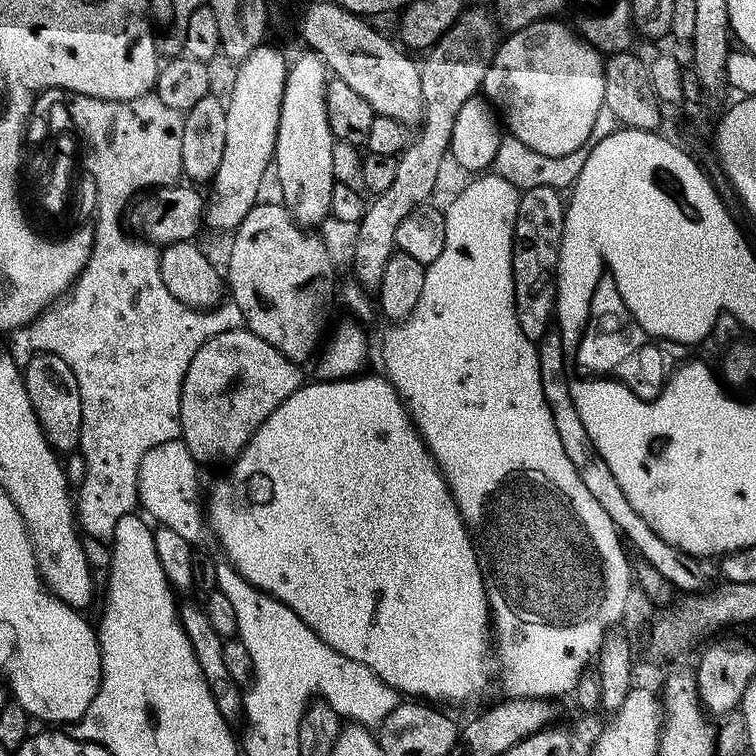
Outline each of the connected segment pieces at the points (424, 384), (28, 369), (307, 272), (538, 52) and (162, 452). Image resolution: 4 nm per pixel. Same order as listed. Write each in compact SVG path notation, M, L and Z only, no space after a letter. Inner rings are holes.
M480 174L469 179L468 185L450 208L443 211L445 218L445 248L432 264L424 270L422 295L418 297L418 306L404 320L393 323L384 336L384 368L386 379L396 388L403 400L412 422L415 424L424 445L432 451L440 473L452 492L454 502L462 514L464 524L478 549L480 573L484 579L484 589L488 595L490 628L494 633L494 652L498 657L498 668L504 671L504 684L513 697L538 696L553 698L563 692L571 693L578 678L593 663L600 651L604 636L609 629L619 625L626 610L627 595L634 590L634 568L628 565L625 541L617 532L610 514L594 502L590 490L586 490L578 470L566 458L562 450L562 441L558 439L558 430L550 418L550 406L542 392L542 380L539 377L539 354L537 345L518 326L518 314L514 306L514 278L512 277L512 235L518 214L518 202L521 189L514 187L506 178L495 174Z
M37 353L23 367L27 396L49 446L58 454L73 453L80 445L84 426L84 407L77 376L62 358L52 353Z
M256 203L234 229L232 249L228 252L228 272L226 268L226 287L231 303L242 310L247 331L254 333L262 342L270 342L274 350L286 354L286 358L297 362L304 359L316 348L320 335L324 332L324 323L328 320L328 307L332 304L332 295L337 295L336 268L332 265L332 256L328 248L311 231L297 223L292 213L283 203L266 205Z
M549 20L536 21L530 26L515 31L506 36L499 43L495 54L492 58L489 68L483 78L481 89L483 95L491 102L492 106L499 112L505 129L509 135L518 138L520 142L526 144L530 149L535 150L538 154L545 154L551 157L564 157L566 154L573 153L574 150L585 147L590 141L593 132L594 122L598 110L605 105L605 76L604 76L604 60L601 53L589 44L580 41L576 36L558 22L548 22Z
M177 438L151 448L146 458L142 458L138 470L139 507L144 507L143 511L157 525L170 526L170 530L182 534L182 538L186 538L194 546L199 545L199 540L204 535L207 537L210 532L206 523L206 508L201 503L202 488L200 492L200 476L196 473L196 468L198 469L198 462L190 454L183 439Z

